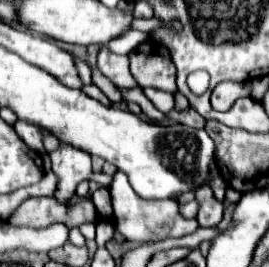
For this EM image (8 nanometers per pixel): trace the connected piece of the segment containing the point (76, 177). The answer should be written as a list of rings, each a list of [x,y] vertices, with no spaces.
[[[60,145],[58,151],[50,153],[50,159],[52,159],[52,171],[58,177],[58,187],[54,197],[62,203],[68,203],[74,197],[76,187],[82,181],[92,179],[90,155],[70,145]]]

